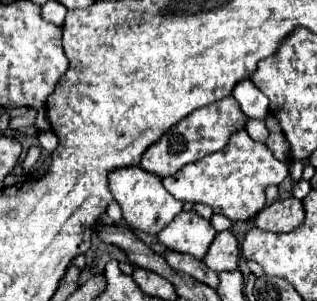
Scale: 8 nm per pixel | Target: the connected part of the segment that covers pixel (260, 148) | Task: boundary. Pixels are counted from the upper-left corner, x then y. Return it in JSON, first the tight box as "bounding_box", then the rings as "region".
{"bounding_box":[164,130,288,220],"region":[[[246,130],[234,132],[224,150],[204,156],[178,174],[164,178],[164,188],[174,194],[184,204],[206,204],[216,214],[224,214],[230,220],[254,220],[256,214],[266,206],[264,190],[270,184],[280,184],[288,174],[288,166],[274,158],[270,148],[264,142],[256,142],[248,136]]]}

